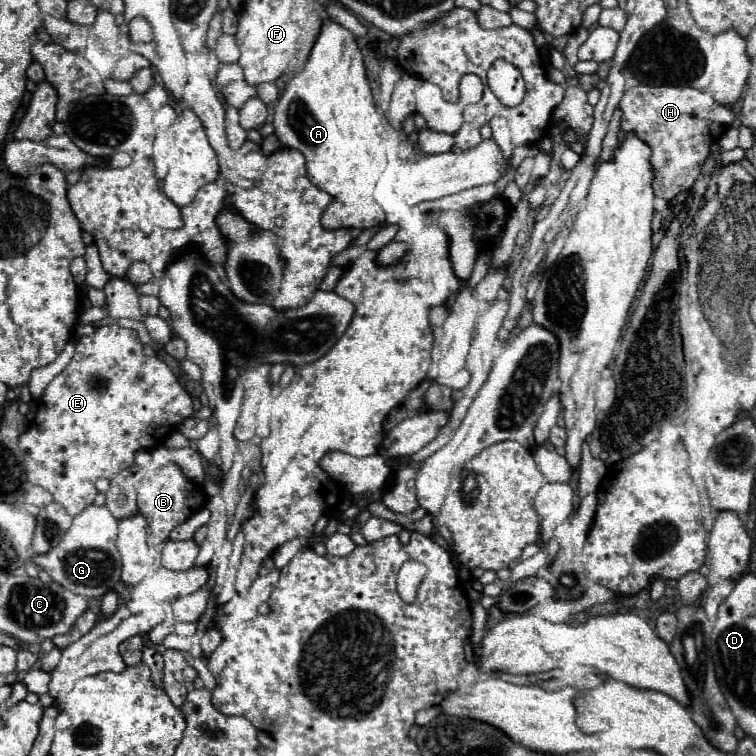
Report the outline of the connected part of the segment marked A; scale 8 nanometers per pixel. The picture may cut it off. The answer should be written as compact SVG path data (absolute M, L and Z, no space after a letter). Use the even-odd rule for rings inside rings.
M329 21L329 23L325 23L323 29L321 29L321 33L319 33L319 37L317 37L317 43L315 43L315 47L313 47L313 51L311 51L311 57L309 57L309 61L307 61L307 65L305 65L305 69L303 69L299 75L295 75L295 77L291 79L291 83L287 85L287 89L283 91L283 95L281 95L281 99L277 101L277 107L275 107L273 125L275 125L275 135L279 137L281 145L283 145L283 147L289 147L289 149L299 149L299 151L305 155L305 161L307 161L307 163L305 163L305 165L307 165L307 175L309 175L311 183L317 185L319 189L323 189L325 193L329 193L329 195L333 197L331 205L327 205L327 209L323 211L323 217L321 217L321 225L323 225L325 229L357 229L357 231L363 231L363 229L373 229L373 227L385 225L385 211L381 209L381 205L379 205L377 201L373 201L373 191L375 191L375 185L377 185L377 181L379 181L379 175L387 169L389 163L395 163L395 161L417 161L417 159L425 157L424 154L417 156L418 150L408 138L398 143L399 136L397 136L397 130L390 125L386 116L381 116L377 113L377 107L375 107L374 97L376 93L388 94L388 91L379 91L379 89L382 90L382 88L377 88L378 91L372 91L375 87L370 86L371 83L369 83L367 77L365 77L365 67L363 67L361 51L357 49L357 43L355 43L353 33L349 33L349 31L347 31L345 27L341 27L339 23Z

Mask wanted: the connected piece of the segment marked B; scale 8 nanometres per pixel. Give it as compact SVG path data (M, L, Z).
M177 465L161 467L149 481L141 483L139 489L137 489L139 513L147 519L149 527L151 527L151 533L159 541L167 541L171 529L181 525L193 513L191 497L193 497L193 483L181 473L181 469Z

